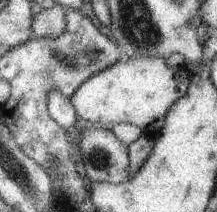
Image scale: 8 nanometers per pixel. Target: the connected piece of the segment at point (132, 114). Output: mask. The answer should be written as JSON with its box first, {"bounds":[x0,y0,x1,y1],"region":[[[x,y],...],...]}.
{"bounds":[70,58,191,137],"region":[[[122,58],[114,65],[84,81],[70,97],[82,123],[132,123],[157,137],[164,126],[168,109],[186,94],[191,72],[185,66],[170,68],[163,58]]]}

